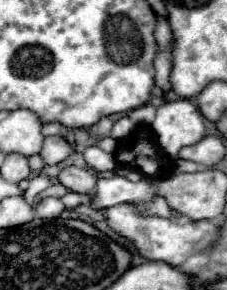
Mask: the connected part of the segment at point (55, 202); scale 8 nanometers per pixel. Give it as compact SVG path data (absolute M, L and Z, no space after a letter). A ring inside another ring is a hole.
M45 197L35 203L35 211L43 219L55 219L65 211L65 205L63 205L61 197Z

